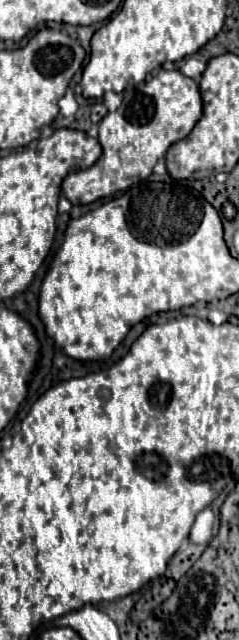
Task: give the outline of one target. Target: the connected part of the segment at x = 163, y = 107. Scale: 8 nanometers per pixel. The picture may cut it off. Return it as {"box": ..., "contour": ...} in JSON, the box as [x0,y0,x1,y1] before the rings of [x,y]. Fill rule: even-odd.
{"box":[62,69,202,205],"contour":[[[160,69],[150,81],[136,85],[130,93],[126,91],[122,105],[100,121],[100,159],[90,169],[66,175],[62,181],[62,195],[74,205],[88,205],[128,189],[128,177],[146,179],[168,147],[184,139],[200,117],[202,99],[198,83],[178,69]]]}

